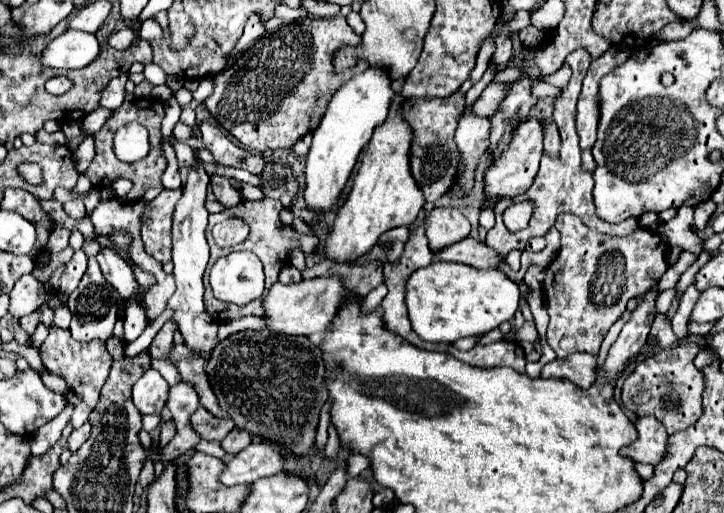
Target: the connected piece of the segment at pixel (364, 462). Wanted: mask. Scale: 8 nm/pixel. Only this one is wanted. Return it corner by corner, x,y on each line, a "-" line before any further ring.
350,456
348,458
348,474
350,474
350,478
354,478
354,476
360,476
360,474
364,474
366,470
370,470
370,460
368,460
368,456

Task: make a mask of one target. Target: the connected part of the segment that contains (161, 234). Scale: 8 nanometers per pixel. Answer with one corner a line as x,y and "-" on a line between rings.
162,190
146,204
142,216
142,242
150,256
166,264
172,260
172,212
182,196
182,190

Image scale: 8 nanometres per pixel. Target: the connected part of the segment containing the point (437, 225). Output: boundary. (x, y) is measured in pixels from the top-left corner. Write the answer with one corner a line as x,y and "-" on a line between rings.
434,208
424,218
426,236
432,252
464,240
470,234
470,222
456,208

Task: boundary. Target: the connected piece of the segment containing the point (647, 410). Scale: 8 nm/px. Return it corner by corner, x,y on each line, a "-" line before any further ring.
682,342
674,348
660,350
648,358
644,358
634,372
624,380
622,386
622,402
628,410
632,410
636,416
654,416
658,418
668,434
680,432
694,424
700,418
702,412
702,392
704,392
704,376
702,372
692,364
700,346

